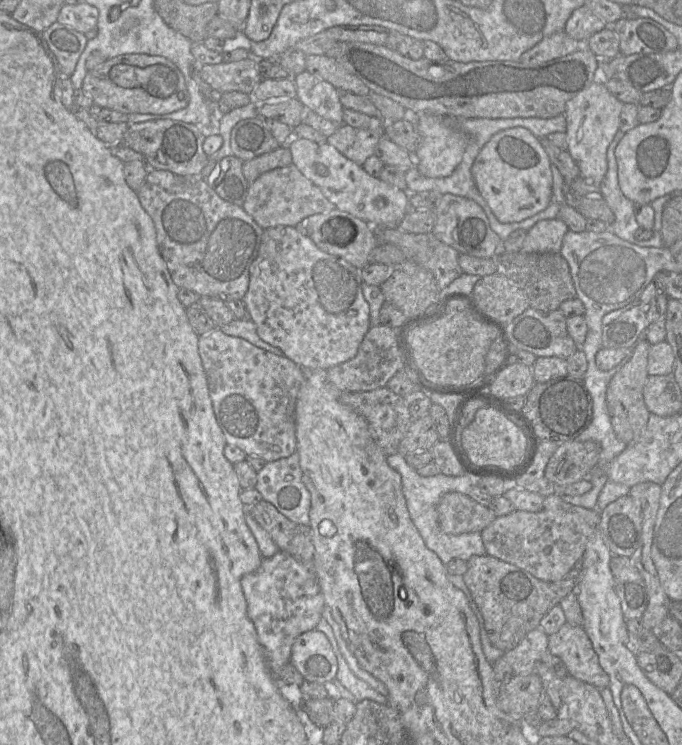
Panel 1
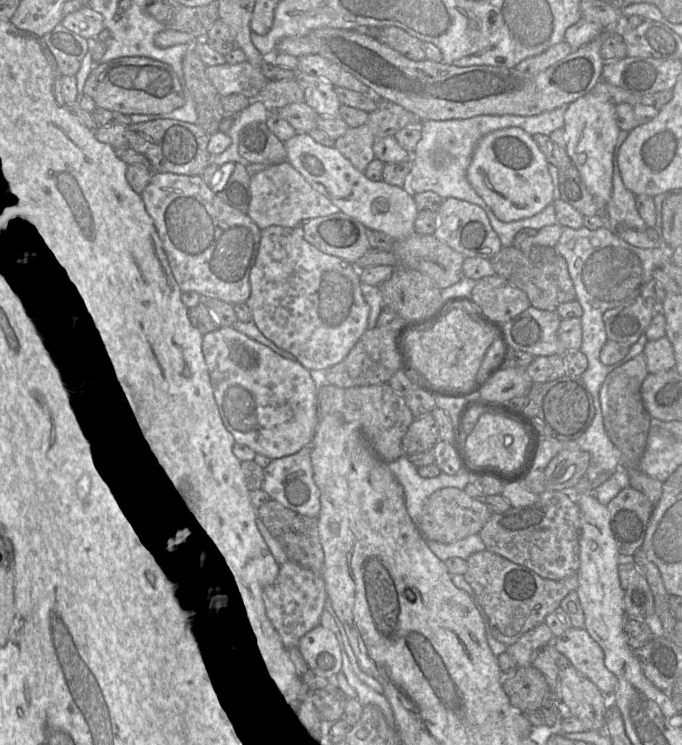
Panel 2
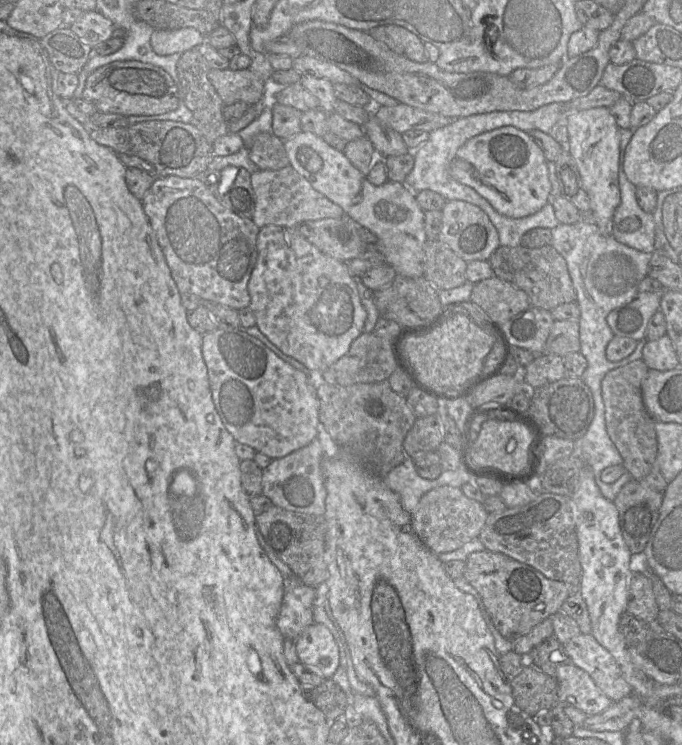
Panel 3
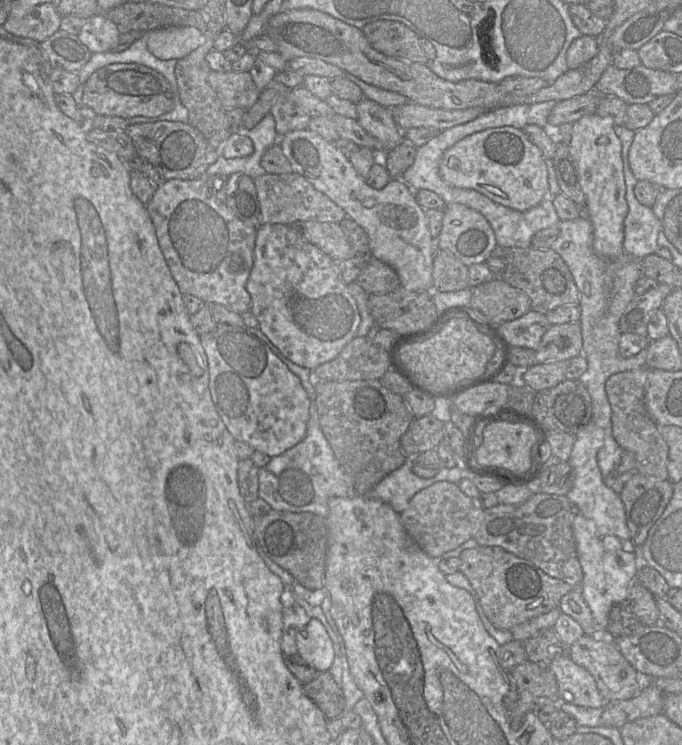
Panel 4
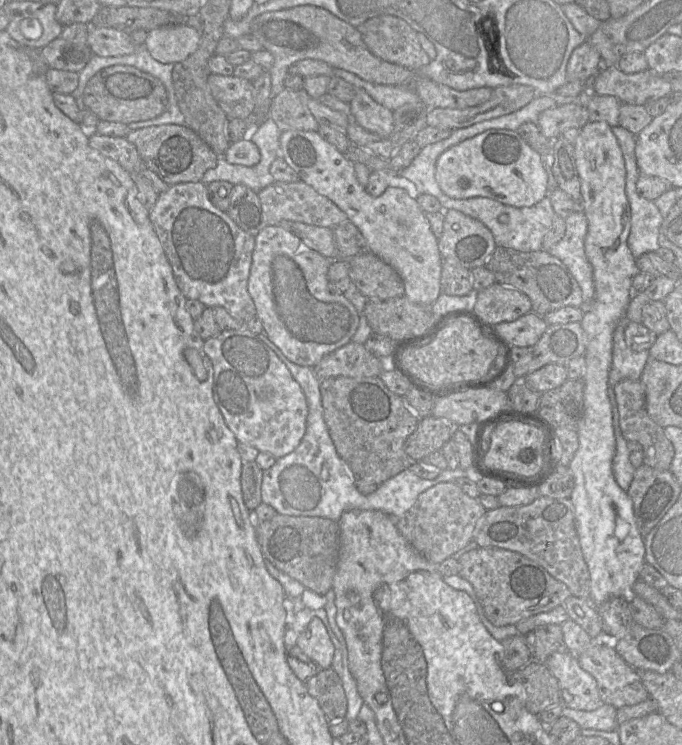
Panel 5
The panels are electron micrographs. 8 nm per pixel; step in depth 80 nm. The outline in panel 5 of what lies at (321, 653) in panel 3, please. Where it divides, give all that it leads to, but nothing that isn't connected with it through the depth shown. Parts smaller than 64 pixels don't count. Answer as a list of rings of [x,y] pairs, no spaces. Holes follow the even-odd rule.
[[[314,617],[299,633],[296,646],[320,669],[331,666],[334,646],[323,622],[318,617]]]

